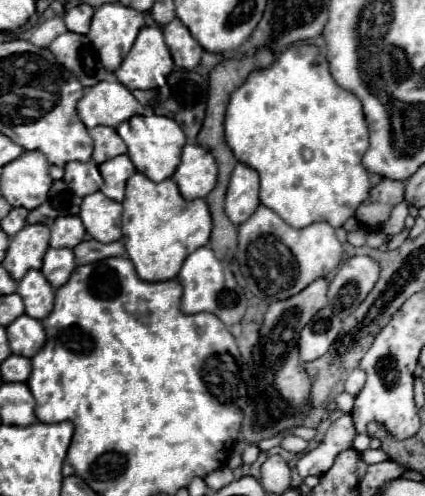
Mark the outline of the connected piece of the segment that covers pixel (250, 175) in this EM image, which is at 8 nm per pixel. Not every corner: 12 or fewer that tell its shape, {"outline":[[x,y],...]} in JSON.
{"outline":[[239,162],[225,214],[239,226],[259,206],[259,174]]}

